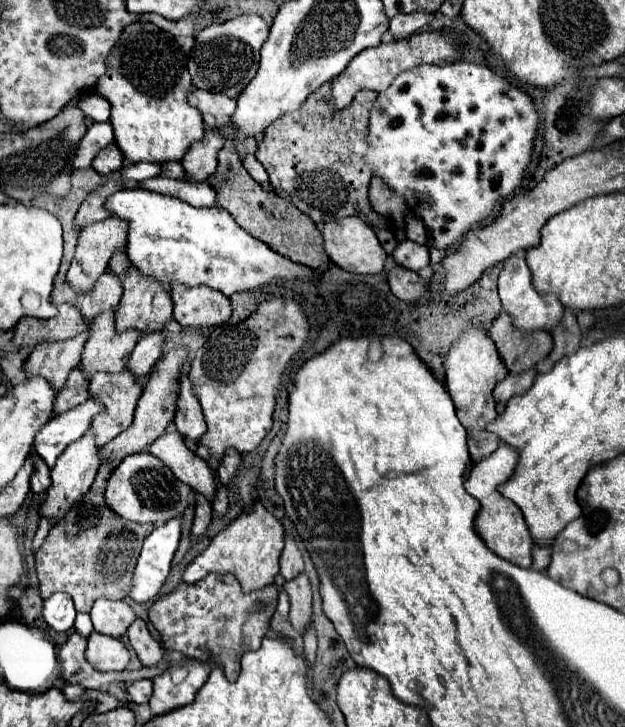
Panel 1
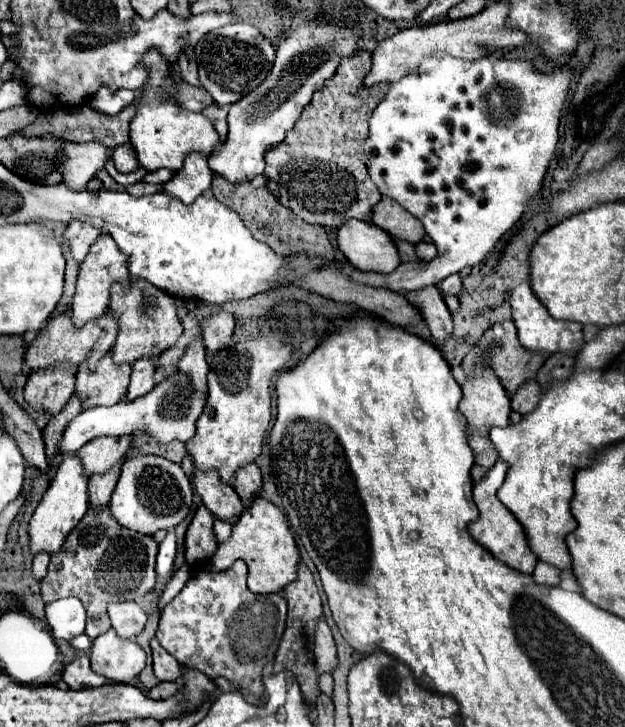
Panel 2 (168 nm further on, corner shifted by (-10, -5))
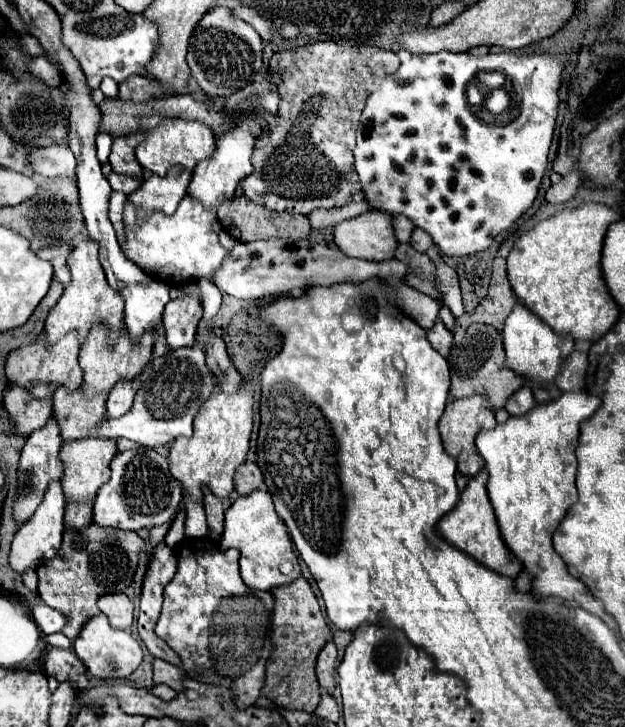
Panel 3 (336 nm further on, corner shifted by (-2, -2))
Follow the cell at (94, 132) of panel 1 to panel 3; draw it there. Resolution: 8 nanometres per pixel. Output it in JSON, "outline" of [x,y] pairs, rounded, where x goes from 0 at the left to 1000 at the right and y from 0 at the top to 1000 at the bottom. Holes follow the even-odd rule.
{"outline":[[[110,199],[50,202],[43,210],[43,227],[72,243],[120,241],[120,213],[114,210]]]}

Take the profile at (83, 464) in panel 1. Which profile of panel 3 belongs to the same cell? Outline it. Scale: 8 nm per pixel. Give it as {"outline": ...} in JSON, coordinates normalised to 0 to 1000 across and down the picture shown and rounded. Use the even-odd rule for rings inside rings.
{"outline":[[[85,662],[72,678],[69,692],[59,697],[53,711],[30,725],[24,733],[18,761],[14,761],[14,777],[34,791],[43,783],[59,783],[66,772],[88,766],[88,761],[98,752],[98,739],[101,739],[101,703],[104,703],[104,681],[98,673],[98,662]]]}

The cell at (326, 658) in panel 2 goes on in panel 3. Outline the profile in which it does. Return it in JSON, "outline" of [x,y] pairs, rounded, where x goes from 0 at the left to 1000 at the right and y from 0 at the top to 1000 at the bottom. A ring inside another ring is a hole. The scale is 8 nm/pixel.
{"outline":[[[523,884],[507,906],[507,934],[520,953],[533,956],[539,928],[539,893],[533,884]]]}

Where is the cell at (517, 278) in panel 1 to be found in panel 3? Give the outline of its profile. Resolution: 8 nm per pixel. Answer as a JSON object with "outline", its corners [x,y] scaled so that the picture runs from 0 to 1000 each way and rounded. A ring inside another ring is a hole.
{"outline":[[[827,417],[821,431],[808,442],[805,453],[805,475],[808,475],[808,499],[818,510],[840,519],[850,530],[872,530],[882,527],[891,513],[898,510],[901,497],[917,486],[917,466],[914,464],[894,464],[875,444],[862,442],[856,431],[843,428],[840,420]]]}

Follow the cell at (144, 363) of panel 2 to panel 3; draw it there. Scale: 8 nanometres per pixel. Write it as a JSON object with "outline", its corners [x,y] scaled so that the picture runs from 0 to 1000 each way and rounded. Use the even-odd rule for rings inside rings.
{"outline":[[[190,524],[190,530],[184,530],[184,535],[178,535],[174,549],[171,549],[171,574],[194,574],[200,571],[216,549],[216,535],[210,524]]]}

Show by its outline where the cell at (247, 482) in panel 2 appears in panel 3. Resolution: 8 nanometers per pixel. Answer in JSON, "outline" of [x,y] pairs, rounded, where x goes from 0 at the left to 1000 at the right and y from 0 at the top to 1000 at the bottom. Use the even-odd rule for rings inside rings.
{"outline":[[[392,634],[389,640],[382,640],[376,651],[376,675],[382,681],[398,681],[402,675],[414,673],[418,664],[421,664],[421,653],[408,637]]]}

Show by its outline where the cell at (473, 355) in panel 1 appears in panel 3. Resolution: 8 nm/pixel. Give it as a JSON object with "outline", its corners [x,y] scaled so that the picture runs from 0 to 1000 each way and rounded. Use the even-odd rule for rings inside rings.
{"outline":[[[754,543],[744,549],[731,549],[715,554],[712,568],[702,579],[702,593],[709,601],[712,623],[728,629],[731,634],[731,670],[741,673],[754,656],[760,656],[773,645],[773,631],[760,620],[760,601],[773,590],[789,590],[795,585],[792,568],[782,563],[782,552],[773,543]]]}

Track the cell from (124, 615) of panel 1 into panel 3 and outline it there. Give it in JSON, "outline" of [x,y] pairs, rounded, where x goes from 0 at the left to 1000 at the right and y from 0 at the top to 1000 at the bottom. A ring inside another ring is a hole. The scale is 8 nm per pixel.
{"outline":[[[174,816],[158,821],[158,838],[174,849],[174,857],[187,865],[206,865],[213,857],[213,829],[200,816]]]}

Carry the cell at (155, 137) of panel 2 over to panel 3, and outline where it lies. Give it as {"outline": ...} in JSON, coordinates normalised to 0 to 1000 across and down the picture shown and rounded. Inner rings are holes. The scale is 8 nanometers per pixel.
{"outline":[[[267,164],[258,175],[248,175],[238,180],[235,191],[219,202],[219,221],[229,232],[258,241],[267,238],[274,227],[290,227],[299,235],[309,235],[312,227],[325,219],[334,219],[344,208],[344,186],[341,180],[325,169],[299,169],[293,164]]]}

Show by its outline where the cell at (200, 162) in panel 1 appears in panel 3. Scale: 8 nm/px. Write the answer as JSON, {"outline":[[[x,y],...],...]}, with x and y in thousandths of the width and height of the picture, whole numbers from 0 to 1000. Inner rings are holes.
{"outline":[[[280,227],[267,235],[264,243],[238,241],[226,252],[226,257],[203,271],[203,276],[229,293],[258,290],[264,296],[277,296],[283,290],[286,276],[296,271],[302,252],[306,235]]]}

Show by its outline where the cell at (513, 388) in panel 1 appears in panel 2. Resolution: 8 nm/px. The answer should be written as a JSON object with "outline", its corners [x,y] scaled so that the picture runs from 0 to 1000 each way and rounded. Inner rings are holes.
{"outline":[[[846,523],[840,525],[830,539],[824,539],[818,545],[818,561],[830,569],[843,569],[850,567],[850,561],[856,561],[856,556],[862,553],[862,539],[866,539],[866,531],[859,528],[859,523]]]}

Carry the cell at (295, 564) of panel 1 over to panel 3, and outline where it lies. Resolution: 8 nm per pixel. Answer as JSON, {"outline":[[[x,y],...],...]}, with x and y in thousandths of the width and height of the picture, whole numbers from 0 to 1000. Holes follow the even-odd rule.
{"outline":[[[478,794],[462,805],[440,807],[440,851],[437,851],[437,873],[434,873],[434,904],[427,909],[424,942],[418,953],[437,967],[459,978],[504,978],[514,964],[514,948],[504,931],[504,912],[510,895],[533,882],[533,871],[514,843],[510,827],[491,802],[491,796]]]}

